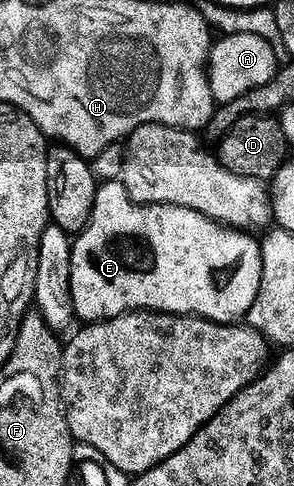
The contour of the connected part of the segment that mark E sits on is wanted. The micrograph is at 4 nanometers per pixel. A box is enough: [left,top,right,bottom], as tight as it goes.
[70,180,262,323]

